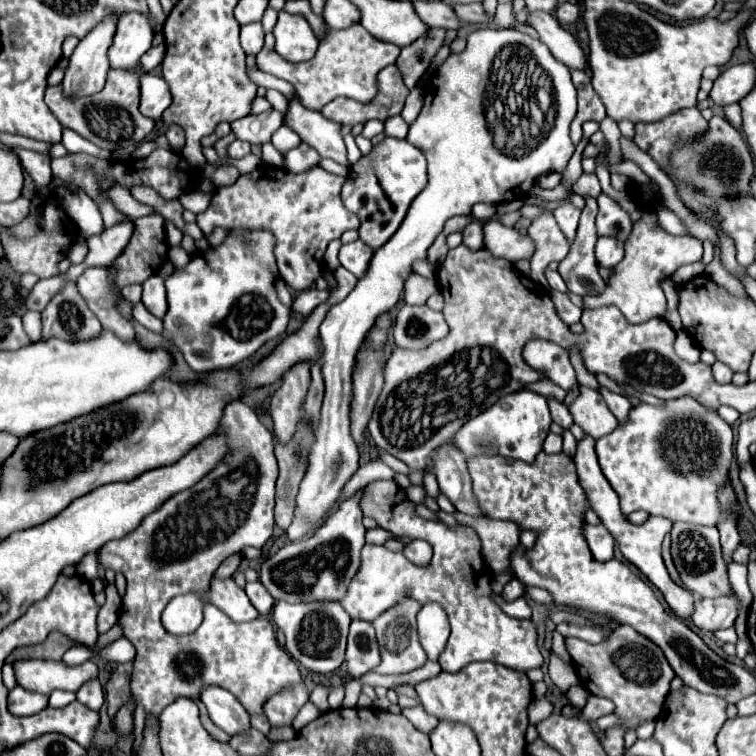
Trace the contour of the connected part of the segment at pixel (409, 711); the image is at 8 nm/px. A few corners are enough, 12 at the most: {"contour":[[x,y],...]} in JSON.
{"contour":[[421,706],[405,708],[417,730],[429,734],[439,720],[429,716]]}

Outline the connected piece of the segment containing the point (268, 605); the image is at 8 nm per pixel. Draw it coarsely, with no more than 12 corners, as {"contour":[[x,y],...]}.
{"contour":[[261,582],[247,584],[251,604],[269,614],[275,600]]}

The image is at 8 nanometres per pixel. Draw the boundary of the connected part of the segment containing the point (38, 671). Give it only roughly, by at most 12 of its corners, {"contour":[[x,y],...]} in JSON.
{"contour":[[17,660],[17,684],[77,692],[99,669],[88,660]]}

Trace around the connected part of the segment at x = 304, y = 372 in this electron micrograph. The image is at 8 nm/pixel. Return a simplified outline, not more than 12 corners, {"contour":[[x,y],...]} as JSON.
{"contour":[[311,362],[283,376],[273,394],[273,434],[291,440],[309,388]]}

